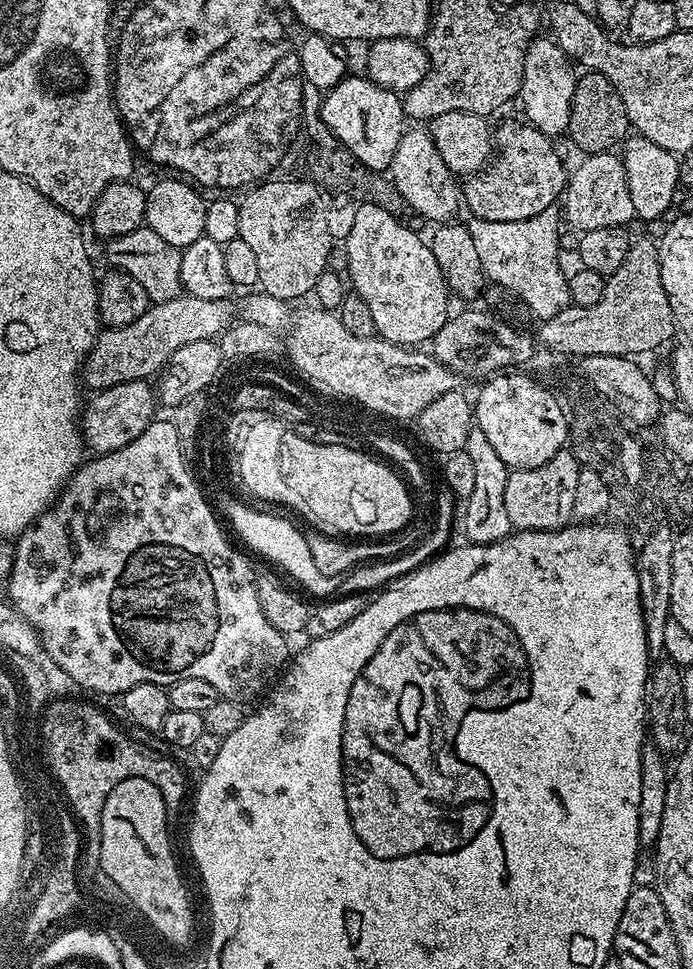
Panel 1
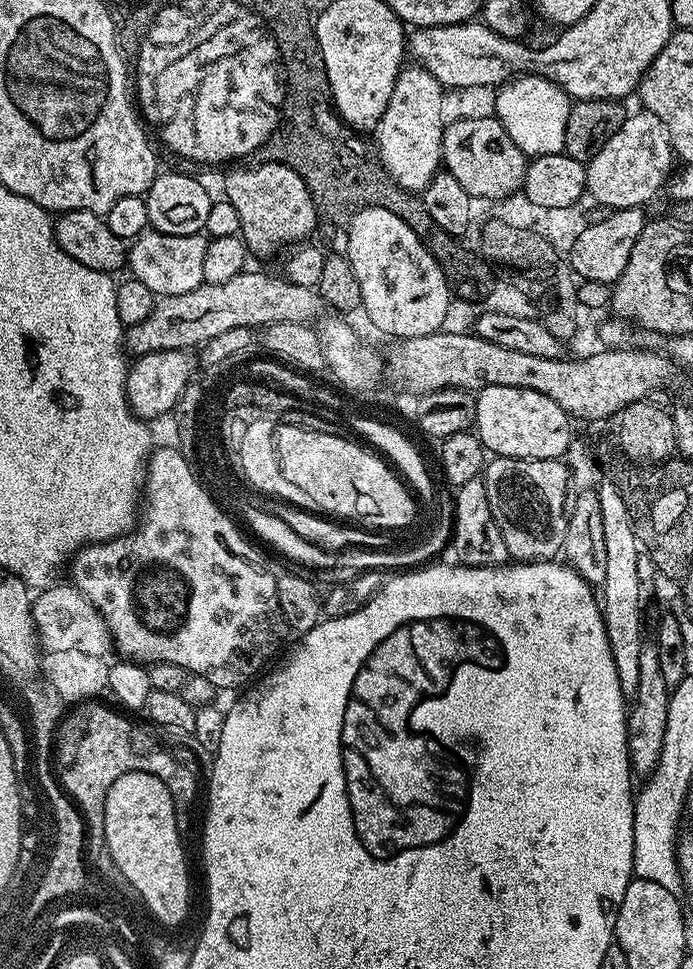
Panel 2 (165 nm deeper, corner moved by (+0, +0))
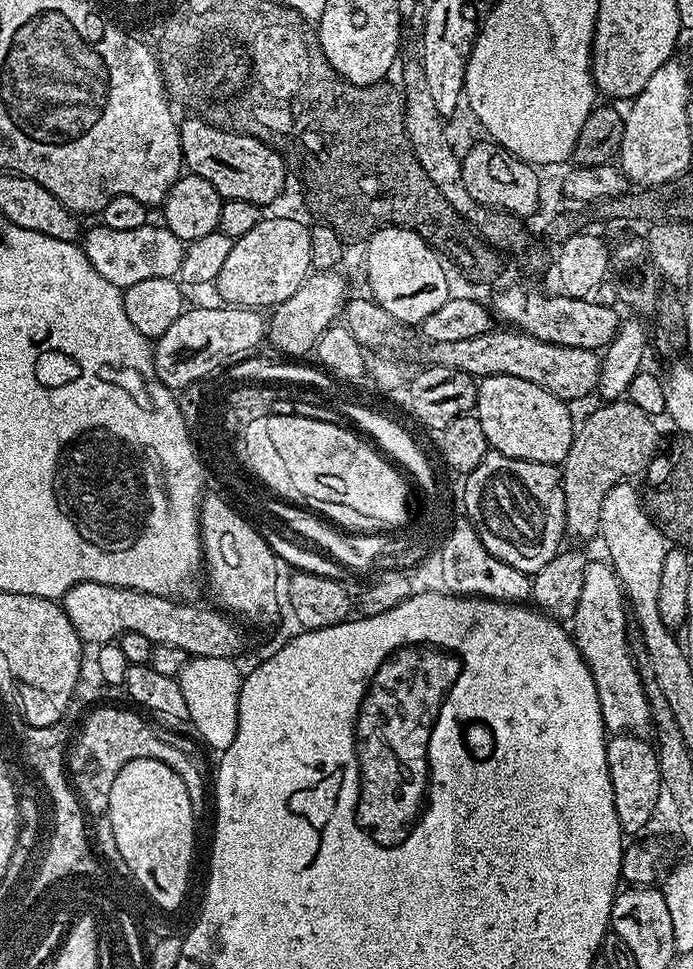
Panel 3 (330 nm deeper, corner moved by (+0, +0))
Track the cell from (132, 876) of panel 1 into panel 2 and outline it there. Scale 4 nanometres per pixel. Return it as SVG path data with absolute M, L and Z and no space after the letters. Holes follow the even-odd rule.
M122 774L122 778L110 786L110 794L106 794L106 836L110 838L112 852L121 860L126 880L136 885L138 894L146 898L145 906L157 921L179 921L190 916L188 864L184 861L184 844L180 841L182 832L176 818L177 812L169 790L152 774Z

